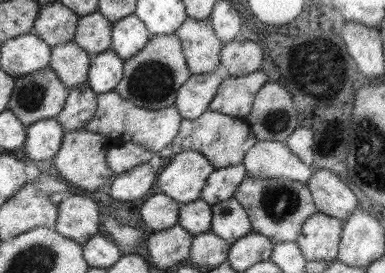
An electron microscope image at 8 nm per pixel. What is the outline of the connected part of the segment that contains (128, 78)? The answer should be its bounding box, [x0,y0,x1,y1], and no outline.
[115,33,193,110]

